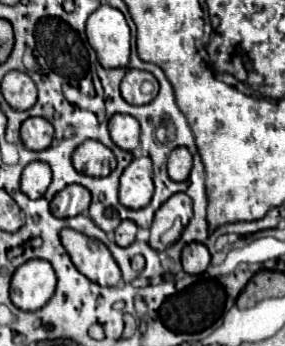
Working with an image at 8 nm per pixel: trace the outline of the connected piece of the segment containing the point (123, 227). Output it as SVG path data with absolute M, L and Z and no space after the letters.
M123 221L115 229L115 243L119 247L129 247L135 241L135 235L137 235L137 225L133 221Z

